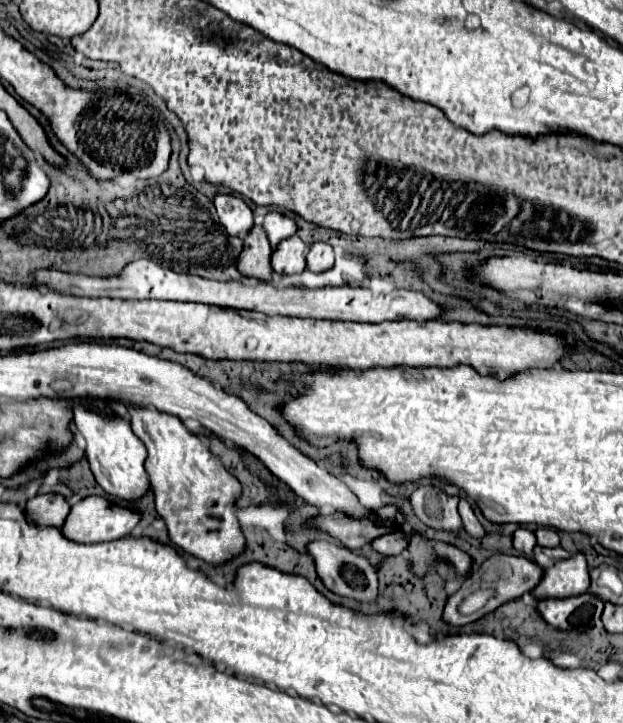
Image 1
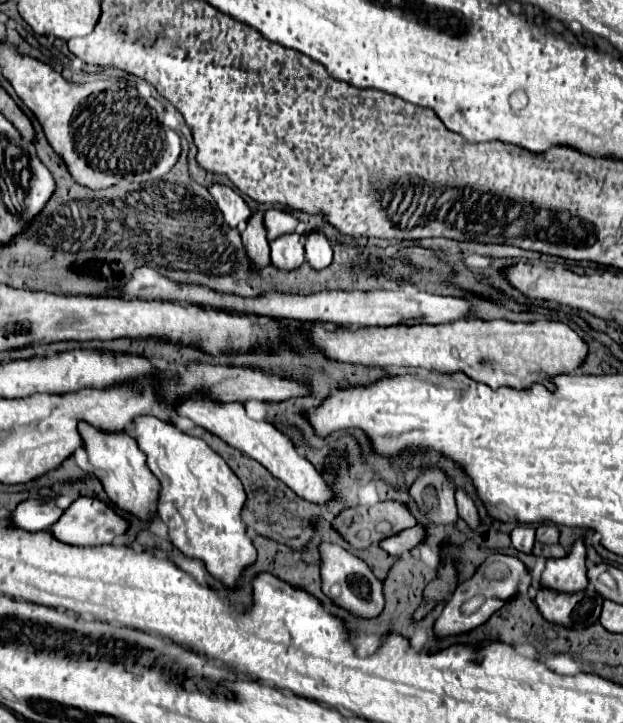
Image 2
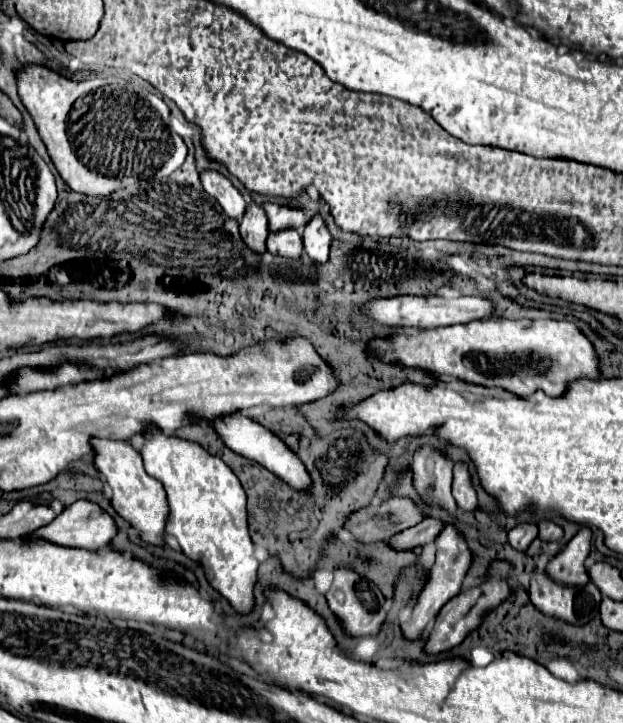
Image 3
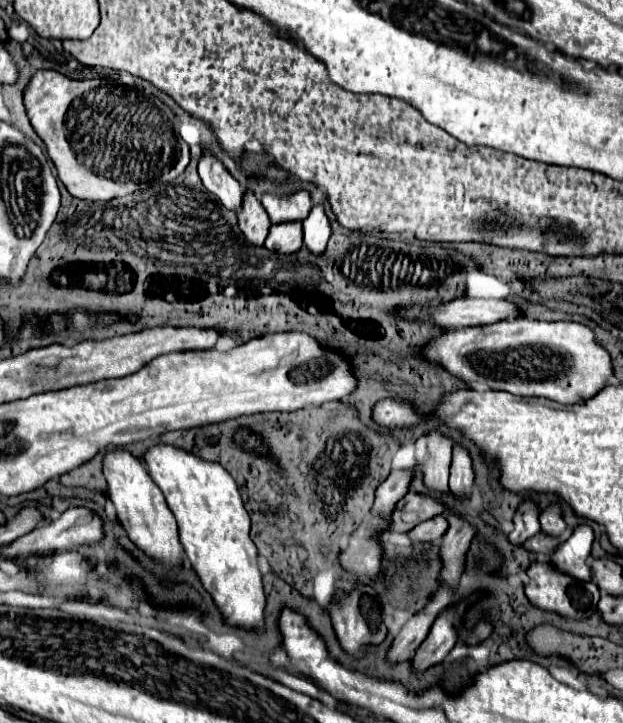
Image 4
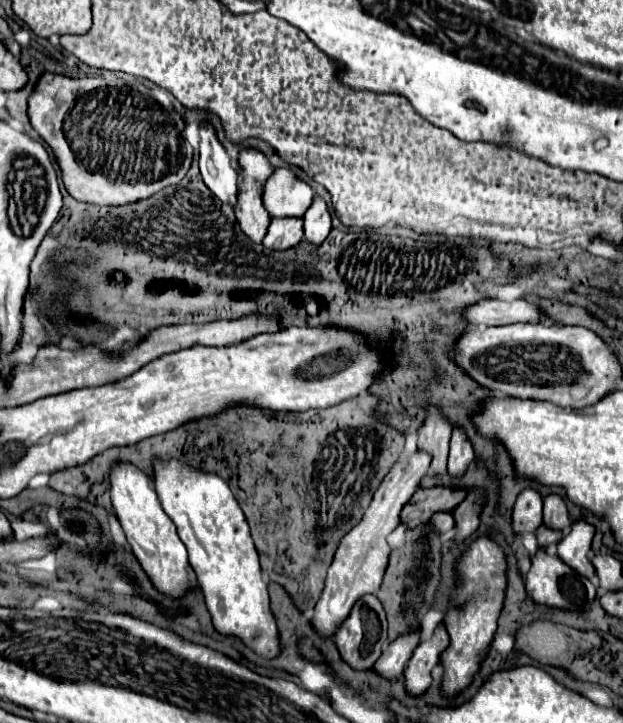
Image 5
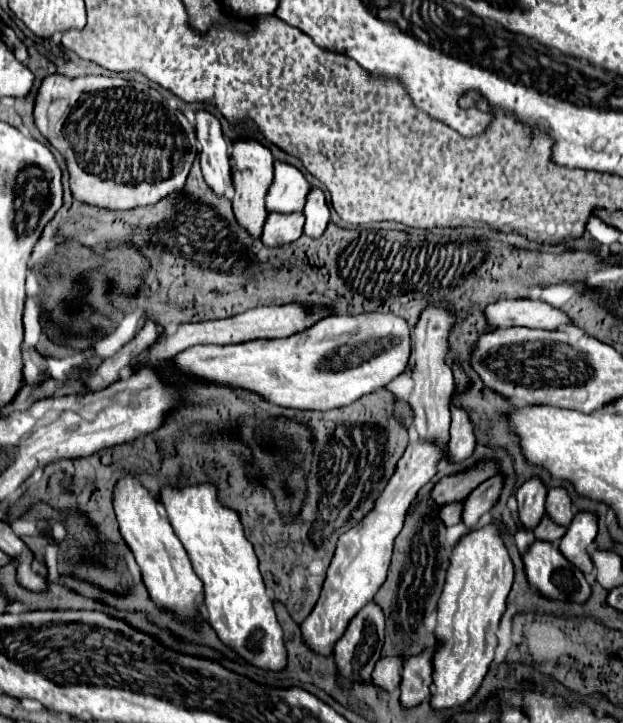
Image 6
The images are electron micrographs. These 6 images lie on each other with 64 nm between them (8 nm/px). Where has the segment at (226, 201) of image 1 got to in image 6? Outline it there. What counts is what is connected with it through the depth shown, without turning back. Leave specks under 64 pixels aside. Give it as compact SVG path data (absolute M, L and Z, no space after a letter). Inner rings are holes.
M204 110L196 112L196 138L202 144L200 166L206 184L218 196L228 196L232 192L232 168L228 144L222 136L220 122Z

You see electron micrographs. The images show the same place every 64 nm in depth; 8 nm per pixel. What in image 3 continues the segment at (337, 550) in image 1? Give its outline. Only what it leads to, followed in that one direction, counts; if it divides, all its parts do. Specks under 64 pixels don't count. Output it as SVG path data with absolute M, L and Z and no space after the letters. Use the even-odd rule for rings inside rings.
M336 566L334 568L334 580L330 590L326 592L326 600L330 610L342 620L344 628L352 636L366 636L366 634L376 634L380 624L386 620L386 598L380 592L380 588L368 580L366 576L358 574L356 570L348 566Z

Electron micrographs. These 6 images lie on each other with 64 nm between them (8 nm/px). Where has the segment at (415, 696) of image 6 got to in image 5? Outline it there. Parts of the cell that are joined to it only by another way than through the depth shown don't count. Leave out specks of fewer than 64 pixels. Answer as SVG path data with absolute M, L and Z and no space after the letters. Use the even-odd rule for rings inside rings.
M440 622L432 634L430 640L424 640L418 644L418 648L414 650L406 670L404 670L404 678L406 678L406 688L410 694L418 696L422 694L430 682L432 682L432 668L440 662L442 652L448 648L450 644L450 636L446 632L444 622Z

